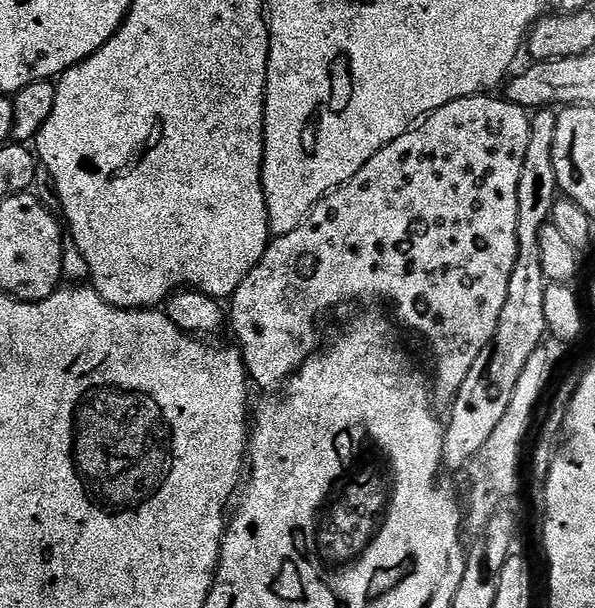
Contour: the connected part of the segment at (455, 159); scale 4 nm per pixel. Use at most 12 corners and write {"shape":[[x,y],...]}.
{"shape":[[436,109],[228,300],[274,393],[383,299],[453,400],[516,269],[531,116]]}

